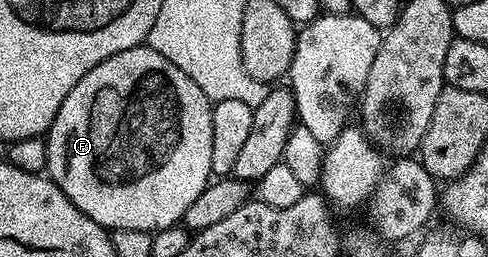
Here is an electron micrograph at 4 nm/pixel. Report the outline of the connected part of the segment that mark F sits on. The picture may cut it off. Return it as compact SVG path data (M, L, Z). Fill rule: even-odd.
M147 44L135 46L110 60L102 60L62 100L58 116L46 135L48 144L47 177L94 224L111 232L118 228L142 228L155 232L177 225L186 208L202 196L213 177L210 168L210 136L212 135L213 103L166 56L154 52Z

